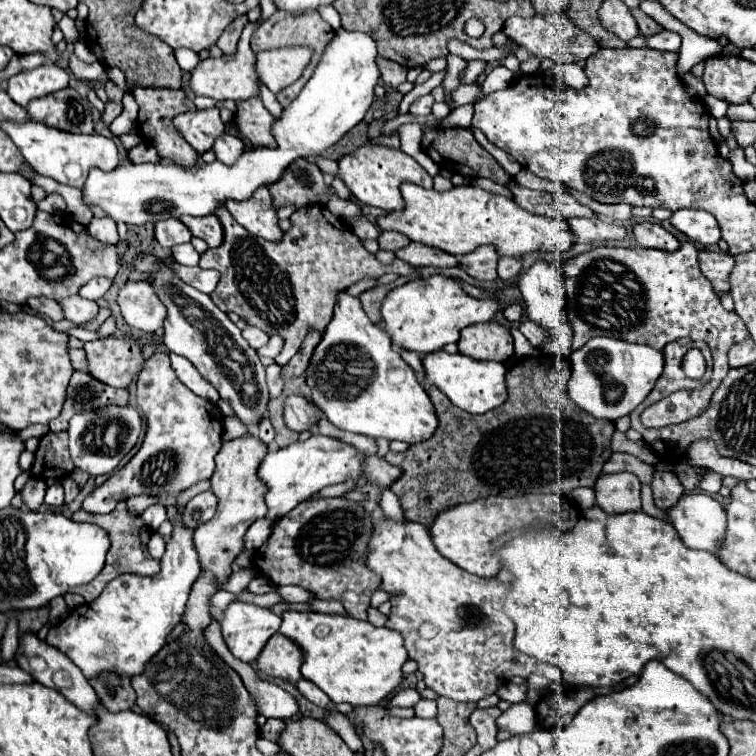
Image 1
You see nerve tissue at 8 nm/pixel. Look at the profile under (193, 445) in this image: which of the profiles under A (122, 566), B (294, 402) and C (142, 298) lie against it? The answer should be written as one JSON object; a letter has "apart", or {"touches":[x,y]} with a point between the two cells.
{"A":{"touches":[102,514]},"B":"apart","C":"apart"}

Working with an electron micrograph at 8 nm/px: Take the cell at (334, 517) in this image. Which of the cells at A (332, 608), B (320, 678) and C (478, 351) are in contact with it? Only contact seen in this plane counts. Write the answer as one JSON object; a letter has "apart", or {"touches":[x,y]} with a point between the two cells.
{"A":{"touches":[335,599]},"B":{"touches":[356,618]},"C":"apart"}

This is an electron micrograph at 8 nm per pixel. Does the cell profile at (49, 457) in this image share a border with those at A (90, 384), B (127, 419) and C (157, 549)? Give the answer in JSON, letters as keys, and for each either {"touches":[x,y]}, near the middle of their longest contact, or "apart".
{"A":{"touches":[58,431]},"B":{"touches":[68,449]},"C":"apart"}

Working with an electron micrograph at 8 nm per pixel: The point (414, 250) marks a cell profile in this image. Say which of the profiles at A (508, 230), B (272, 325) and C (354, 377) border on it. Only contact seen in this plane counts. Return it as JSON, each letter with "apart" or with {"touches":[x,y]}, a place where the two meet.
{"A":{"touches":[435,247]},"B":{"touches":[407,262]},"C":"apart"}

